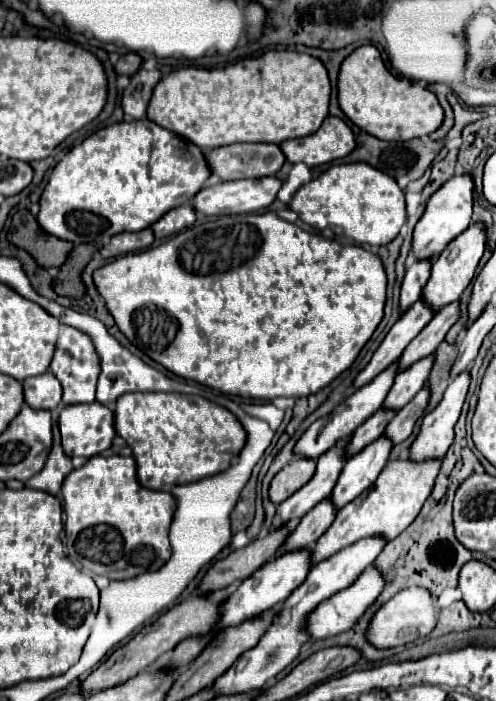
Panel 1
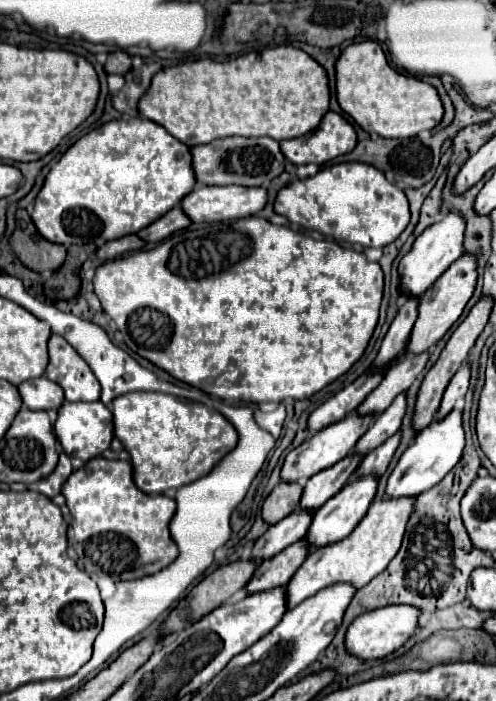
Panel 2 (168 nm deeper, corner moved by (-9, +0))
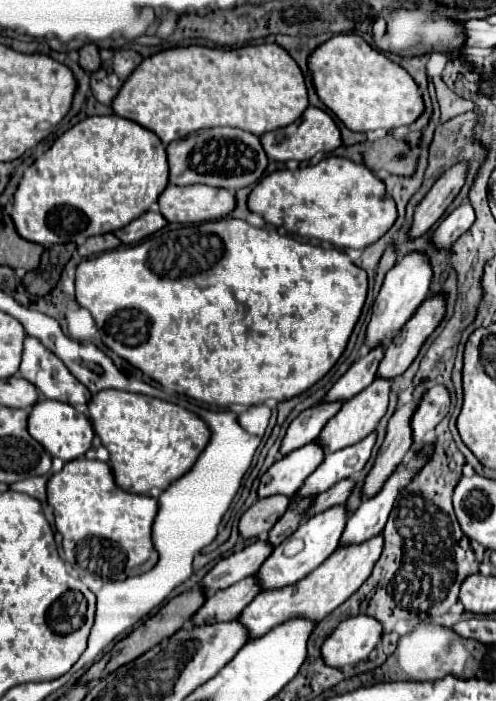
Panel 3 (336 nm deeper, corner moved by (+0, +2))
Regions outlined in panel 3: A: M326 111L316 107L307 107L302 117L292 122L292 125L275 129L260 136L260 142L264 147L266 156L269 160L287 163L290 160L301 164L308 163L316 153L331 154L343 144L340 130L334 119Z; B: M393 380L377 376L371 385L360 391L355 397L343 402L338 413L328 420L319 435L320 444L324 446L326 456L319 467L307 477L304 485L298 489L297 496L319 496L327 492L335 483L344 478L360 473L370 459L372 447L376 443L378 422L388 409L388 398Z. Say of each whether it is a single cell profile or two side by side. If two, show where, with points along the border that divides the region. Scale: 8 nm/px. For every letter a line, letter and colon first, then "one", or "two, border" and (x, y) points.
A: one
B: two, border (374, 431), (372, 430), (361, 440), (353, 444), (327, 454)

